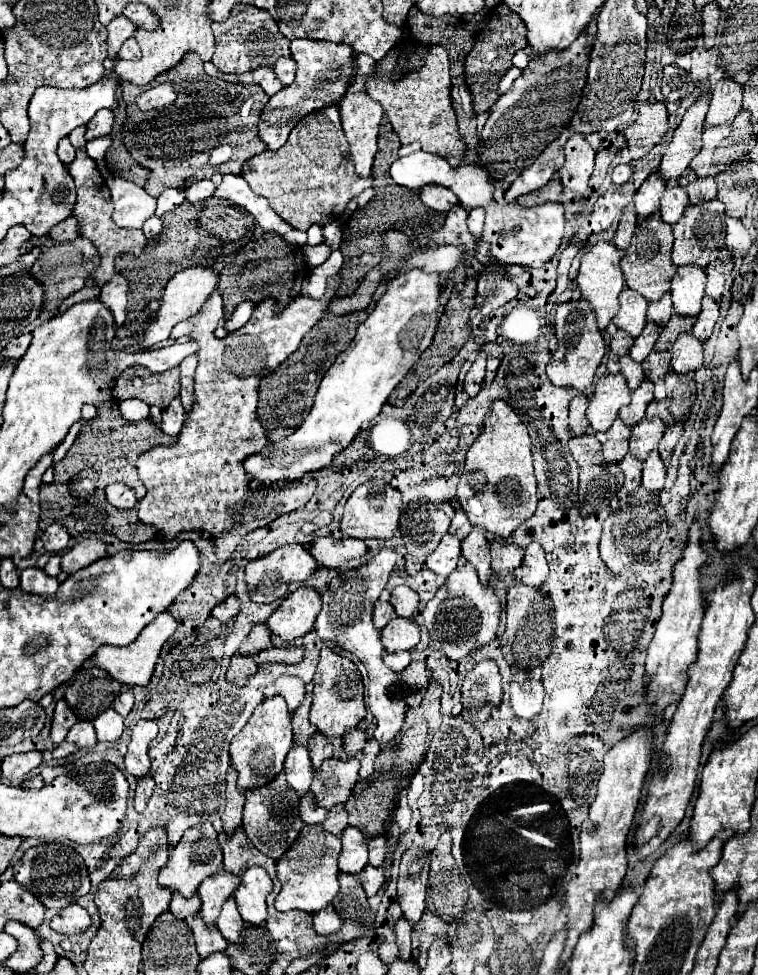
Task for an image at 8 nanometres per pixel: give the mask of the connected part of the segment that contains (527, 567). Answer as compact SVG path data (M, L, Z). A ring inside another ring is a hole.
M531 544L525 550L523 564L519 568L519 576L521 576L523 584L533 586L533 588L539 588L547 580L549 566L547 566L547 560L545 560L545 552L539 544Z

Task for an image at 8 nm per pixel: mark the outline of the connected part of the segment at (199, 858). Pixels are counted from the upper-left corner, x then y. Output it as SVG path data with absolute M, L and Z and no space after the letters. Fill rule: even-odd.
M203 822L203 824L197 824L185 830L183 838L175 846L167 864L159 872L159 886L169 888L171 892L179 892L185 898L191 898L205 878L221 870L223 870L223 854L221 854L221 846L217 840L217 832L209 822Z

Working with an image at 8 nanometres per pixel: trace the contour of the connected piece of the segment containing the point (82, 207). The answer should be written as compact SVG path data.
M85 126L83 128L75 128L71 134L69 134L69 140L71 144L75 146L77 150L77 156L75 160L69 164L69 174L71 178L75 180L75 188L77 188L77 202L75 202L75 208L73 208L73 218L79 220L79 236L81 238L87 238L93 242L93 246L97 248L99 252L99 266L91 272L91 276L87 278L85 286L105 286L117 272L115 268L115 258L117 256L139 256L143 252L143 246L145 246L145 234L143 230L127 230L127 228L119 228L115 226L115 222L111 220L111 212L113 212L113 204L111 204L111 192L105 184L105 180L101 178L101 174L97 172L97 166L95 166L95 160L89 158L89 154L85 152Z

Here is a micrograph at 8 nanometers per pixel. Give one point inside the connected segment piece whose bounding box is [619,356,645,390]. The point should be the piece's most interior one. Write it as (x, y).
(631, 370)

